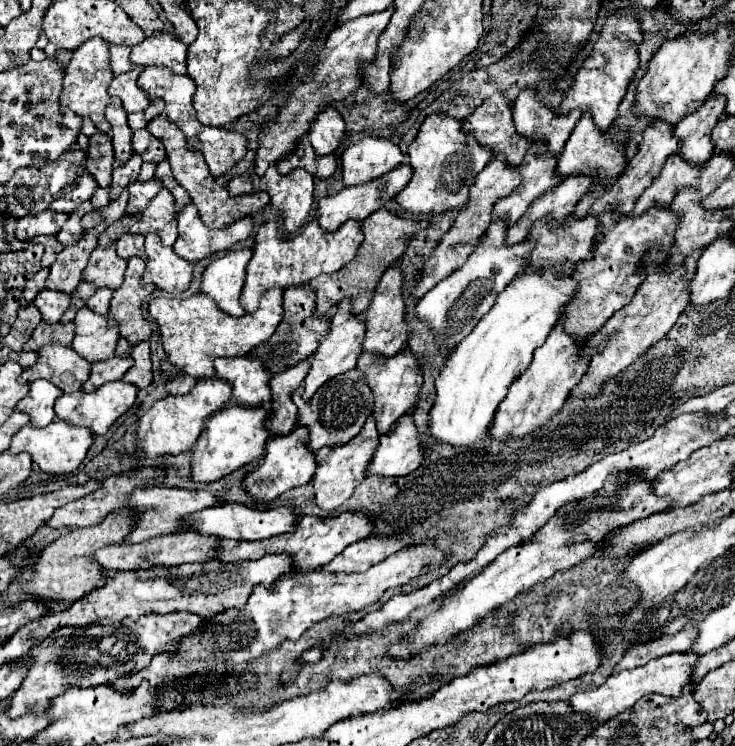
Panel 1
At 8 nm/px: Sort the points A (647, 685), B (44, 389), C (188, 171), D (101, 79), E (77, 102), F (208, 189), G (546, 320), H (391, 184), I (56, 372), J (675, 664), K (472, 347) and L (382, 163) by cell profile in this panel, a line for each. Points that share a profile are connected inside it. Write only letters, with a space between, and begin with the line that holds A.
A J
B
C F
D E
G K
H
I
L

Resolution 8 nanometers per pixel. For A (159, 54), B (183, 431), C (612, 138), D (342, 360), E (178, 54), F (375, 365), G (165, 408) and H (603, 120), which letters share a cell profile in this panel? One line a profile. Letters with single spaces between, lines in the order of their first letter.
A E
B G
C
D
F
H

